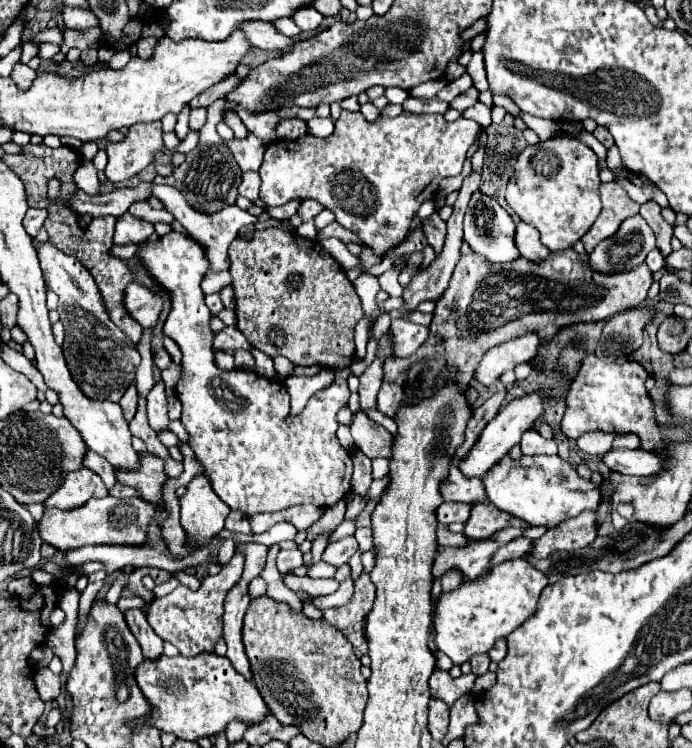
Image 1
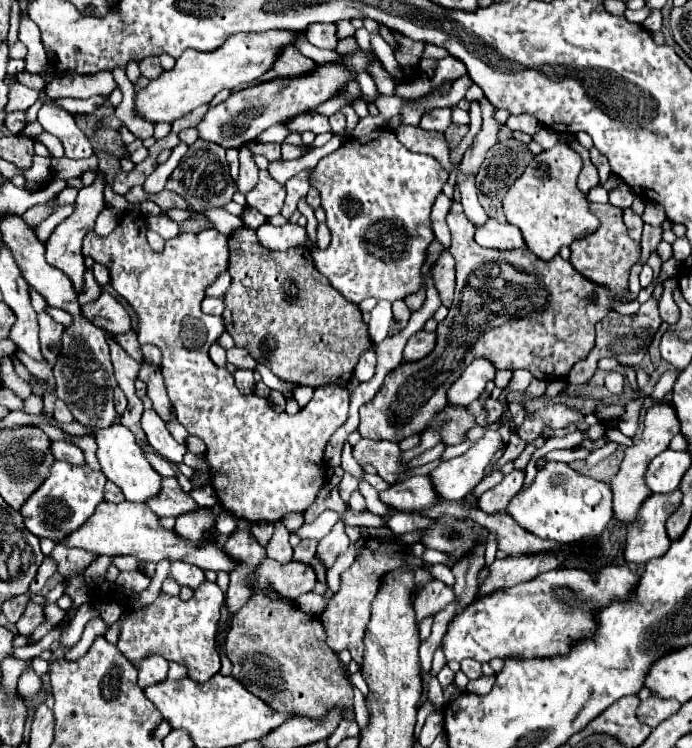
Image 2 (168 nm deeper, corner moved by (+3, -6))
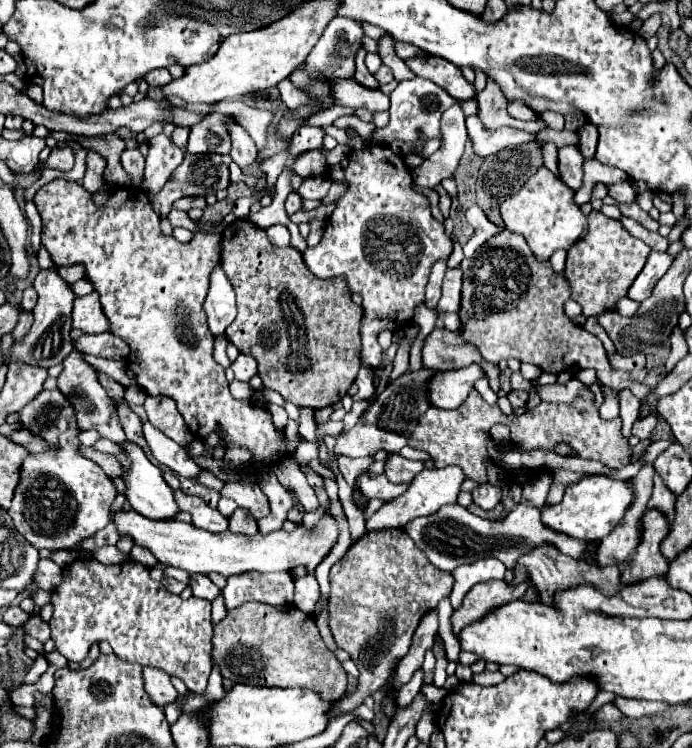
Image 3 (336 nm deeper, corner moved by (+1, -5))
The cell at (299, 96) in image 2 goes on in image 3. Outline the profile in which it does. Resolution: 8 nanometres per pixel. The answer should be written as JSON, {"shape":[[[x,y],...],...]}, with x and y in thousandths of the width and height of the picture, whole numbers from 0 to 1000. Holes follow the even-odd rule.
{"shape":[[[301,151],[286,167],[277,170],[272,186],[272,205],[318,205],[329,207],[335,189],[329,180],[329,167],[338,162],[324,151]]]}

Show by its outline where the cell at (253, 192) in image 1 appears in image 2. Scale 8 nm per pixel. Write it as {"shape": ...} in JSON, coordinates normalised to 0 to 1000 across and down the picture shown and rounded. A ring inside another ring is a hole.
{"shape":[[[350,195],[347,198],[347,235],[344,235],[344,243],[341,243],[341,251],[355,259],[361,257],[361,251],[367,251],[367,246],[373,243],[373,222],[364,211],[364,203]]]}

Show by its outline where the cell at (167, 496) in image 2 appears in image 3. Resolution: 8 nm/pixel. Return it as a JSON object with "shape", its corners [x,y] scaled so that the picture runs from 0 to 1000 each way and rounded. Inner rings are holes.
{"shape":[[[251,656],[251,662],[254,662],[254,672],[260,683],[272,683],[283,705],[306,710],[306,713],[321,713],[329,707],[329,694],[318,683],[303,680],[292,667],[280,667],[269,662],[266,656]]]}

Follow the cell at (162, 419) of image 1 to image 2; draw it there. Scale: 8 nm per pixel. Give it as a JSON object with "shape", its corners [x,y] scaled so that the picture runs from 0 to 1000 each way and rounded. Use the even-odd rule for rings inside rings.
{"shape":[[[208,548],[205,553],[205,575],[211,580],[214,594],[223,599],[223,604],[228,610],[234,610],[237,615],[249,618],[249,620],[260,620],[269,599],[263,594],[257,594],[246,578],[240,575],[240,567],[234,564],[231,556],[225,556],[223,548]]]}

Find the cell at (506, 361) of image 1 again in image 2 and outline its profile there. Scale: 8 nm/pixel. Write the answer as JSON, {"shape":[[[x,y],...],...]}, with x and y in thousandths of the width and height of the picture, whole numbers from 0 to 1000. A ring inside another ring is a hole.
{"shape":[[[685,481],[673,497],[668,497],[668,503],[647,519],[647,540],[650,543],[676,543],[679,537],[685,537],[702,511],[714,508],[714,492],[708,492],[708,484],[705,481]]]}

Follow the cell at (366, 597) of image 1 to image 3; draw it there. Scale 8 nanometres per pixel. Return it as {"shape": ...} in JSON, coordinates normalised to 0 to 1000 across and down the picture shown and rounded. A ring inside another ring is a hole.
{"shape":[[[584,707],[532,710],[503,734],[503,739],[477,761],[477,785],[480,785],[477,838],[488,865],[506,873],[509,884],[520,897],[520,905],[512,926],[503,926],[491,937],[480,940],[480,945],[474,948],[474,961],[486,961],[491,956],[512,951],[517,943],[526,940],[532,929],[543,926],[558,916],[558,908],[572,892],[572,884],[590,873],[595,846],[604,830],[610,828],[613,817],[627,814],[639,798],[647,798],[653,790],[653,782],[656,782],[656,771],[647,763],[624,758],[624,753],[618,753],[618,747],[595,726],[595,721],[590,721],[590,713]]]}

